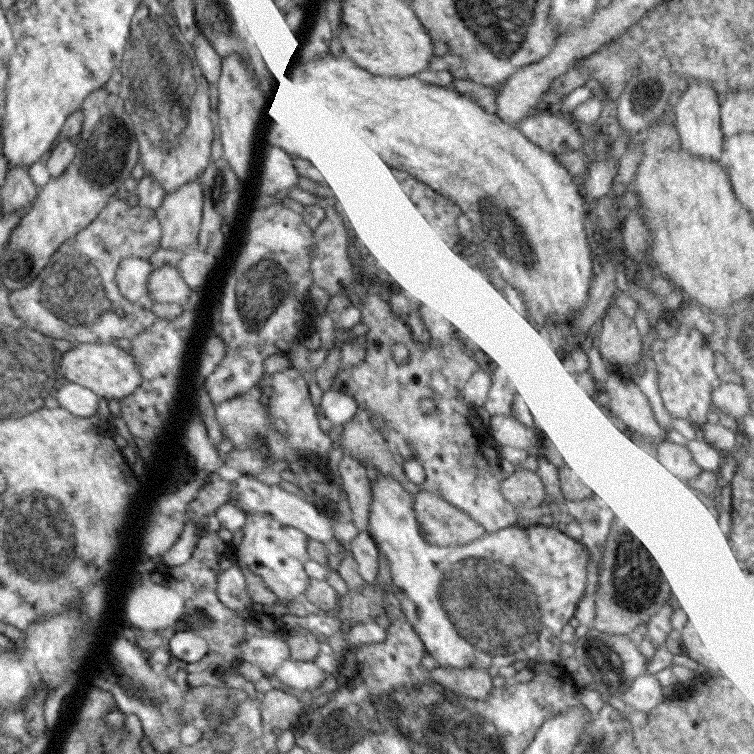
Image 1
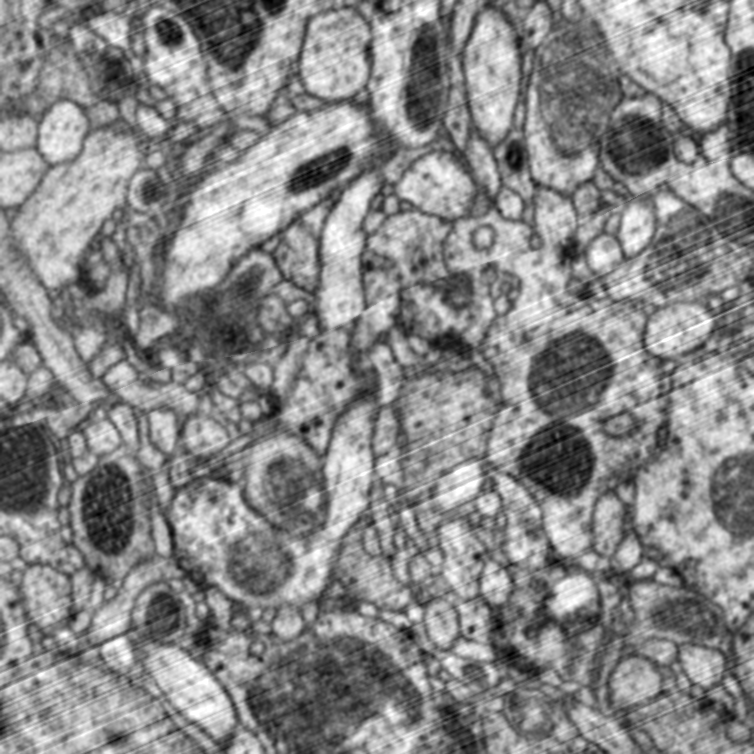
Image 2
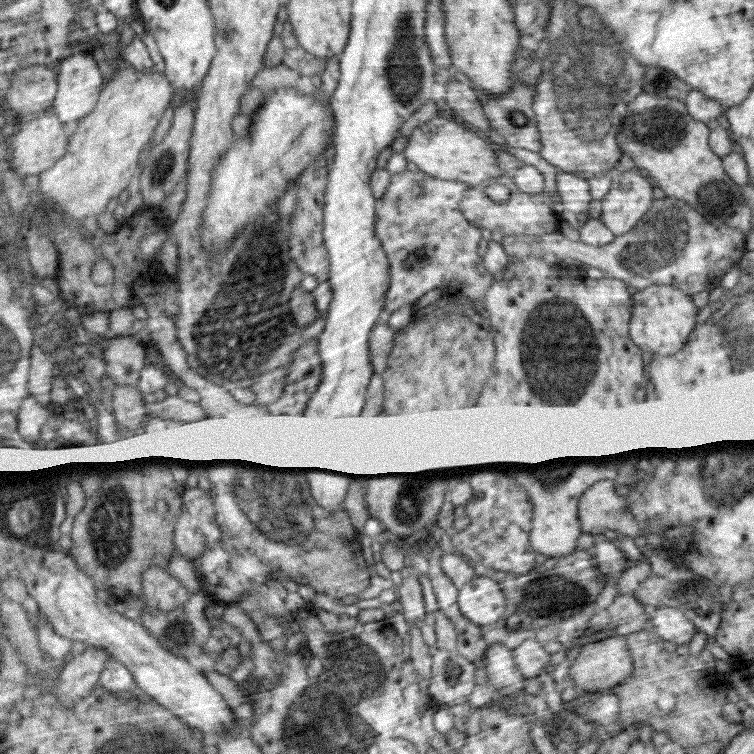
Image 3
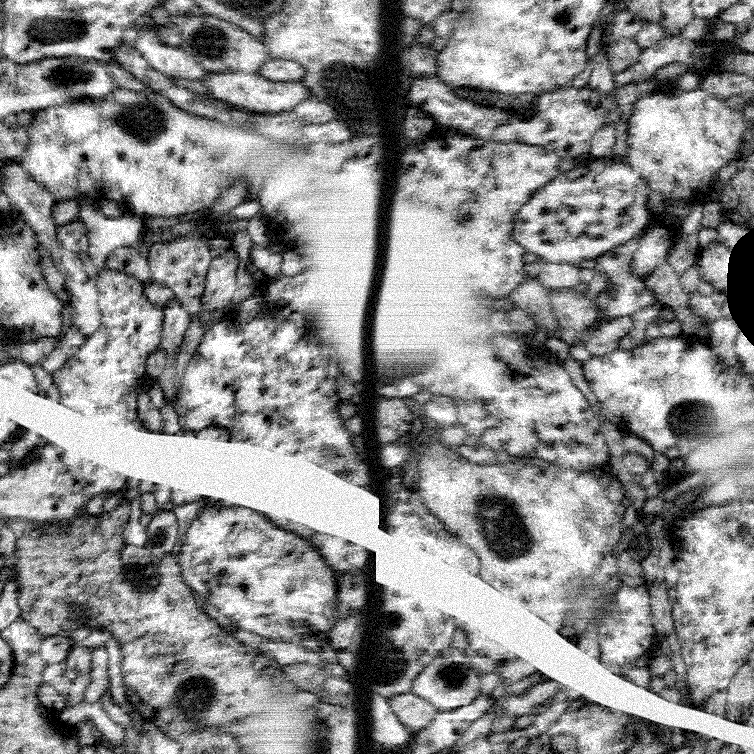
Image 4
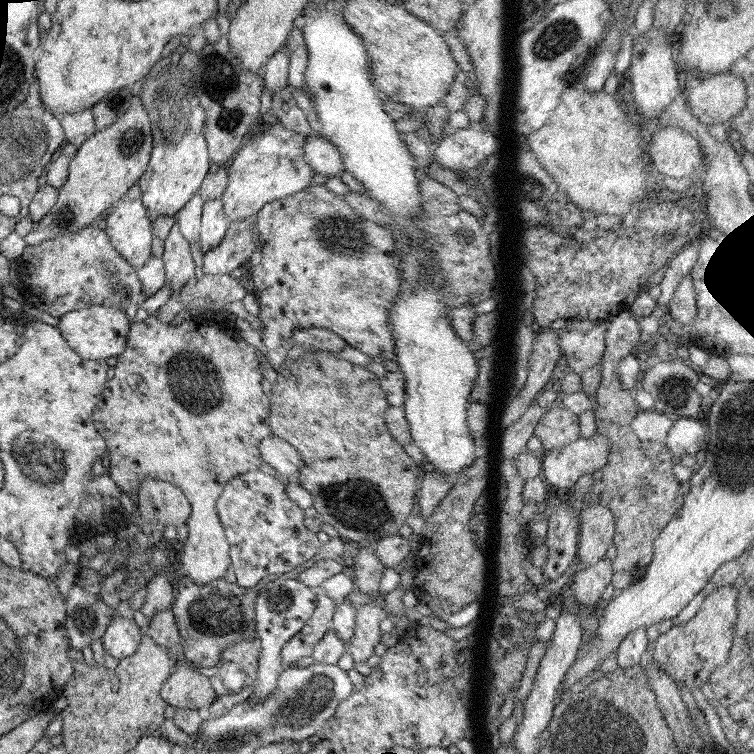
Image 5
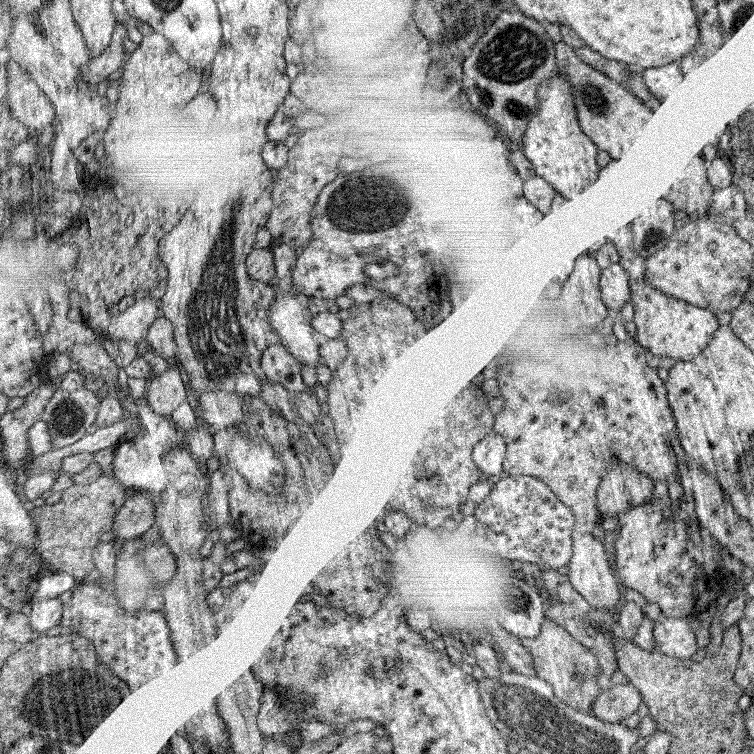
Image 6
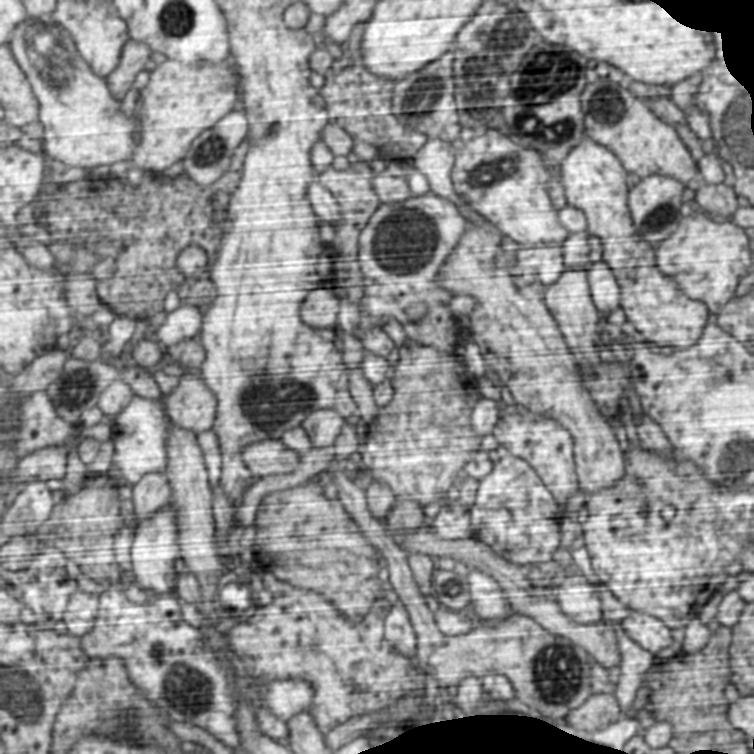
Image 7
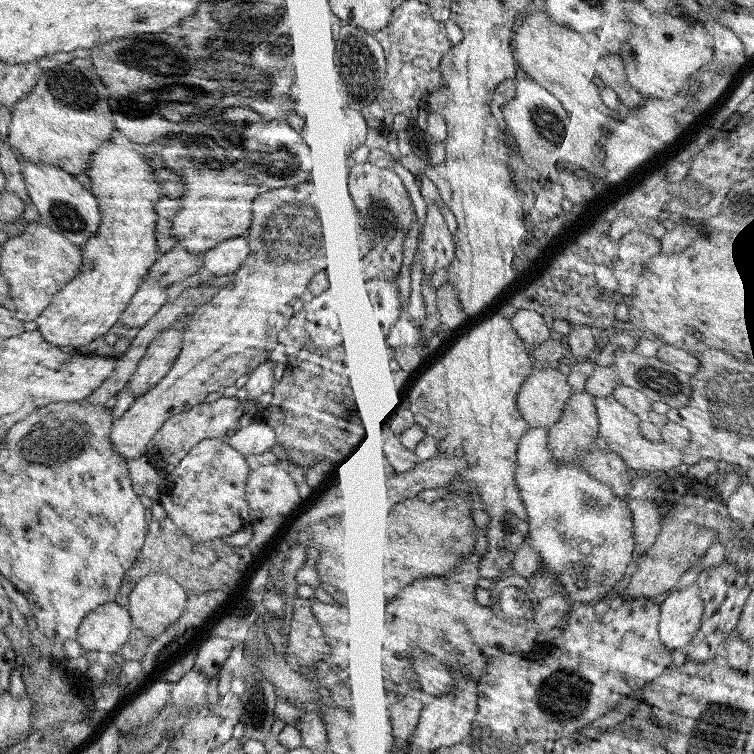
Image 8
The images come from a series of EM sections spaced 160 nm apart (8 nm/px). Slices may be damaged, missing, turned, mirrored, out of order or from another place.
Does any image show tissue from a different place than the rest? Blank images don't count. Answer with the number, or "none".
4

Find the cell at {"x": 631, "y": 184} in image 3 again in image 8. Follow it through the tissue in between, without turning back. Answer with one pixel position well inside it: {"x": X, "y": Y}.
{"x": 61, "y": 203}

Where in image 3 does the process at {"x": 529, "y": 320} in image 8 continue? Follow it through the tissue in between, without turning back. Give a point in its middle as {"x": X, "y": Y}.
{"x": 125, "y": 358}

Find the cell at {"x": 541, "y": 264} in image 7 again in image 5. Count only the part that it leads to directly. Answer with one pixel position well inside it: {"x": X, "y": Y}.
{"x": 212, "y": 229}

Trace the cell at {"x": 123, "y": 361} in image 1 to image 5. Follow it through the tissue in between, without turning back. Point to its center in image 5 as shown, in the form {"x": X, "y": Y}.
{"x": 99, "y": 332}

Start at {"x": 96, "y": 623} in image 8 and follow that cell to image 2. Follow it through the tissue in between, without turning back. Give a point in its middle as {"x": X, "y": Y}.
{"x": 706, "y": 668}

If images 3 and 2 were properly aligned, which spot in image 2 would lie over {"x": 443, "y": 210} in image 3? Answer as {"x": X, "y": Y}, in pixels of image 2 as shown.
{"x": 428, "y": 259}

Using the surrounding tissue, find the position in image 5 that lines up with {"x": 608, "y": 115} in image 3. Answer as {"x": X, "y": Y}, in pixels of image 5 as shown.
{"x": 158, "y": 129}

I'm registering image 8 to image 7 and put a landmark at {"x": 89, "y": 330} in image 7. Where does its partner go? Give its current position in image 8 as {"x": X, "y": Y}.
{"x": 635, "y": 331}

